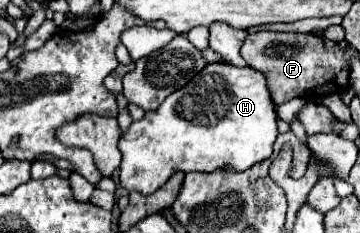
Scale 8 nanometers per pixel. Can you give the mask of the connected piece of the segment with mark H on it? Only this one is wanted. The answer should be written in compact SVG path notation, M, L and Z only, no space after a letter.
M208 63L202 73L196 75L188 87L174 91L156 109L146 111L144 119L134 121L120 137L120 185L128 191L140 191L144 195L160 189L176 171L216 171L234 169L244 171L254 163L260 163L272 155L272 145L278 137L278 113L276 103L268 91L268 79L252 67L236 67L230 63Z

